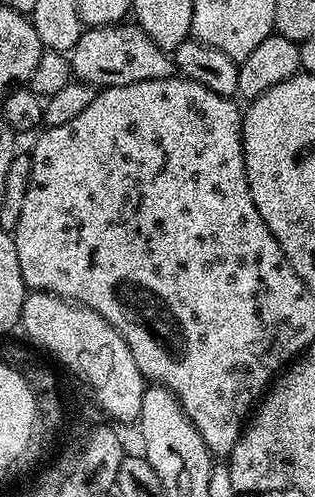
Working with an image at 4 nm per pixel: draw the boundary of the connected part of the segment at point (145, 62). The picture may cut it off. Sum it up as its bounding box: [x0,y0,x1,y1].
[69,23,175,89]

